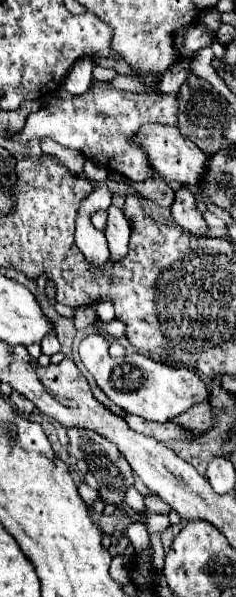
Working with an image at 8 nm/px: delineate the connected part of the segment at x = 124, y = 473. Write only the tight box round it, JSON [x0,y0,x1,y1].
[67,431,133,507]

